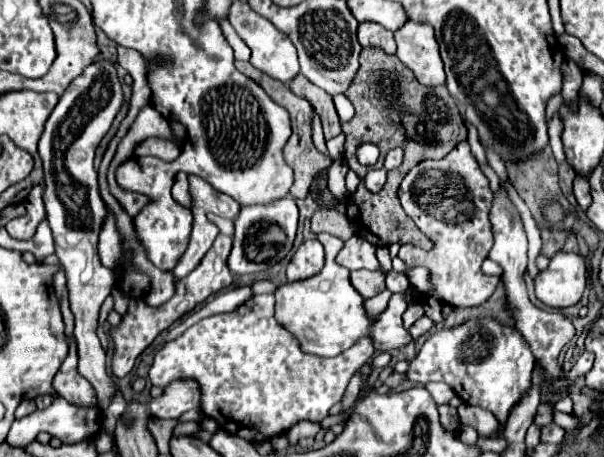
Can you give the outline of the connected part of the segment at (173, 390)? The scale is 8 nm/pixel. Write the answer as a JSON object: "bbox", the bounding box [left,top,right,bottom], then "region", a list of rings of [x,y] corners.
{"bbox":[149,380,201,419],"region":[[[177,380],[167,386],[163,396],[151,398],[149,412],[159,419],[177,419],[200,405],[201,392],[194,380]]]}

